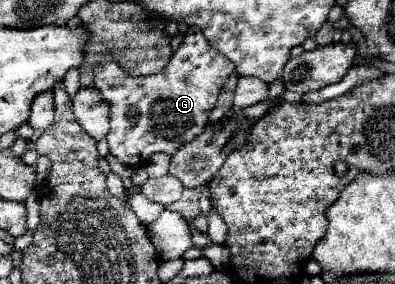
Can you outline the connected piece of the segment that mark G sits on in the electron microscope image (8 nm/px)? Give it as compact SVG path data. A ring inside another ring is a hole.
M189 26L189 30L185 32L183 44L173 52L163 72L155 76L129 76L129 72L117 64L115 56L105 54L103 60L95 64L95 84L101 90L103 100L109 102L111 106L111 130L107 134L111 154L115 154L125 166L131 166L131 168L141 166L141 160L149 160L157 152L165 152L173 156L181 144L195 140L203 132L205 124L209 122L207 120L209 112L215 108L219 90L223 82L229 78L229 74L233 72L235 68L231 60L227 60L223 54L211 48L203 32L195 26Z

